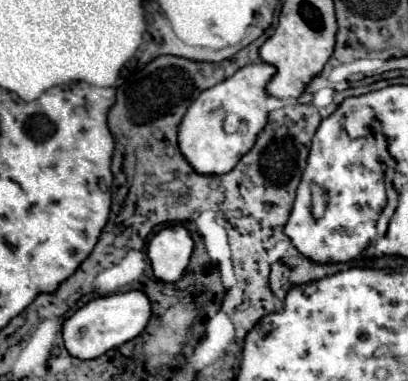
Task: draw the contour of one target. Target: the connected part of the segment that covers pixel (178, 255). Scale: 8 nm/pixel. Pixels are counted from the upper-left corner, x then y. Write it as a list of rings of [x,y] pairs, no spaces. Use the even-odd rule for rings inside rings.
[[[181,225],[163,227],[151,237],[147,245],[147,257],[151,261],[153,273],[165,283],[175,283],[181,279],[191,253],[193,239]]]

